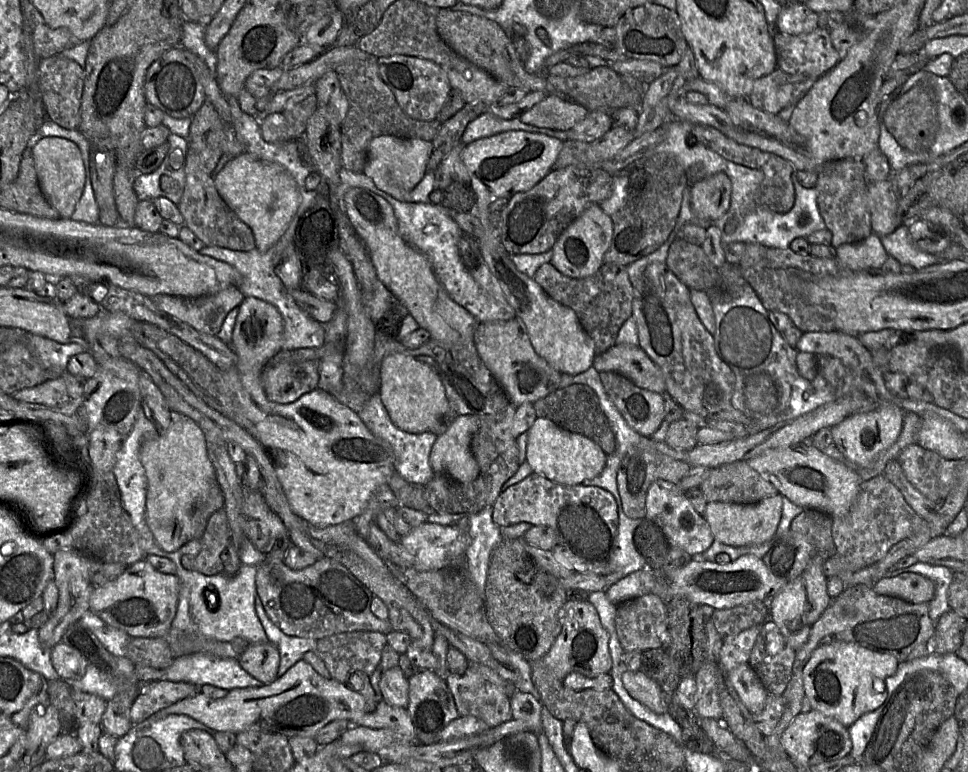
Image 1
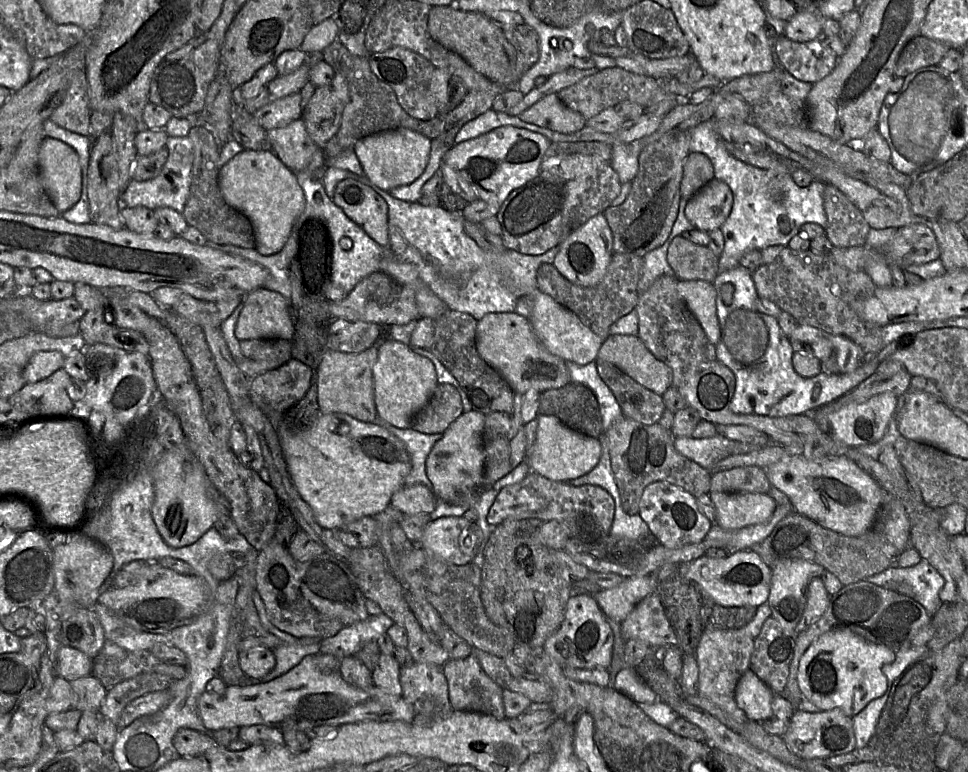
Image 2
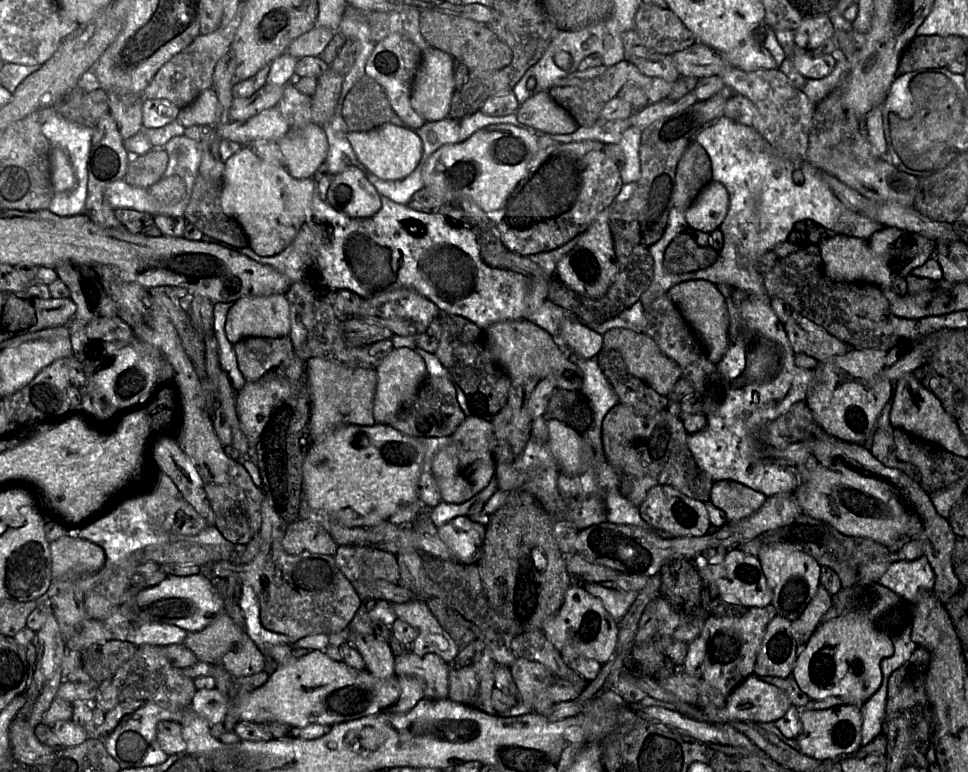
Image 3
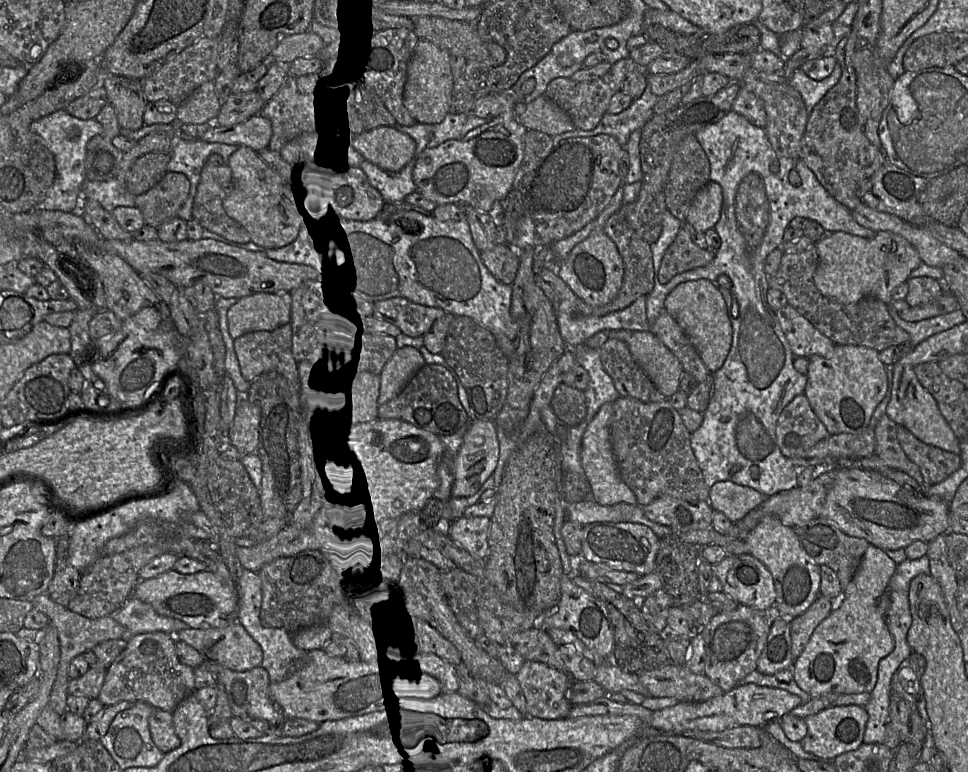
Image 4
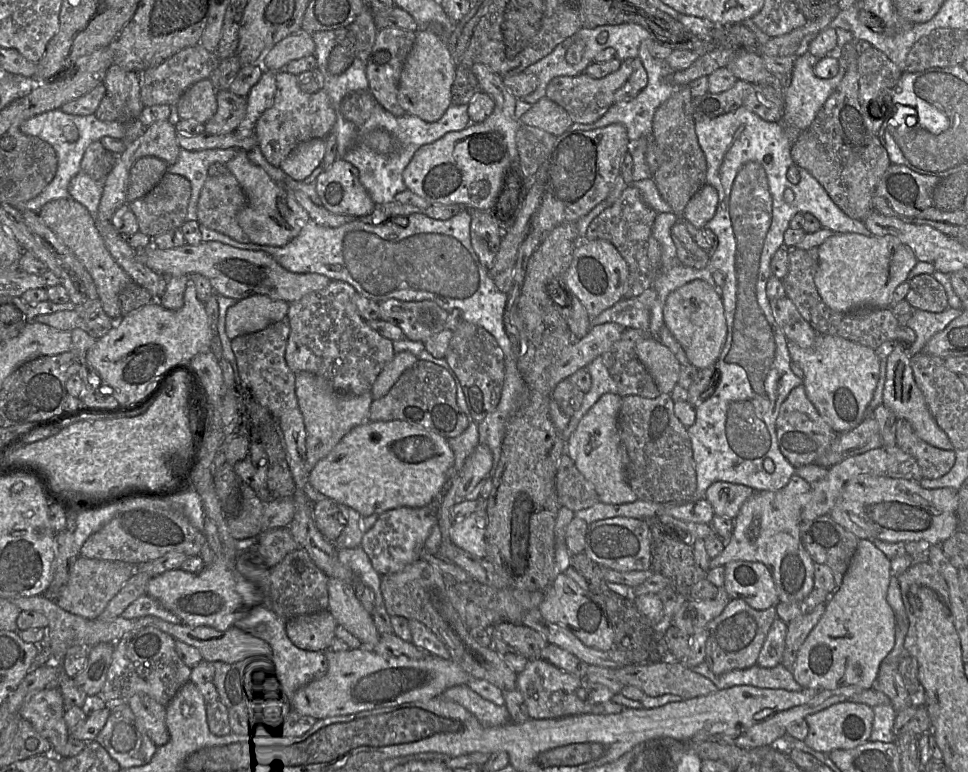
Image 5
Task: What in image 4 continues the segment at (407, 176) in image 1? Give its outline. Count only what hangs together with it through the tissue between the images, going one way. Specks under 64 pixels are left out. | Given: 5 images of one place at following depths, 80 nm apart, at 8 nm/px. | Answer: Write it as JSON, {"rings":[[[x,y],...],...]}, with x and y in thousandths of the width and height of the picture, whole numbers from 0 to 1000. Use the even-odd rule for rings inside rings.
{"rings":[[[389,163],[369,170],[367,187],[376,206],[402,223],[413,222],[429,199],[429,183],[404,163]]]}

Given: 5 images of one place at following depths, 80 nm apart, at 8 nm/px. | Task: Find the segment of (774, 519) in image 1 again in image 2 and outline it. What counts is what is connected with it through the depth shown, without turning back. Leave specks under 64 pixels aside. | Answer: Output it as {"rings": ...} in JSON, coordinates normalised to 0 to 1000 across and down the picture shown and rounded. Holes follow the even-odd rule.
{"rings":[[[735,636],[732,641],[740,659],[738,677],[752,687],[791,677],[803,655],[792,639]]]}

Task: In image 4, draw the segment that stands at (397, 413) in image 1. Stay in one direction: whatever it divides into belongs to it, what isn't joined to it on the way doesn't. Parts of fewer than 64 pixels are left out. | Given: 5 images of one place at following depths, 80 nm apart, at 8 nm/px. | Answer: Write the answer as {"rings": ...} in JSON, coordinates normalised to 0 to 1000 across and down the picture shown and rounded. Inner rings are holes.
{"rings":[[[410,451],[393,484],[390,527],[408,516],[439,472],[438,464],[430,451]]]}

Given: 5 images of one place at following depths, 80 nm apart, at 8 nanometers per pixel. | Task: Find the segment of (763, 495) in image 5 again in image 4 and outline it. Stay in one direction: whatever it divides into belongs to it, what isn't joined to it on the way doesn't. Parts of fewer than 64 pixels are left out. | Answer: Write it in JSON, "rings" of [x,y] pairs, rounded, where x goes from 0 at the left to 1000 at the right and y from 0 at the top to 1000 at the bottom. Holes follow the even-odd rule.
{"rings":[[[800,668],[789,670],[771,696],[770,702],[776,719],[784,724],[795,740],[802,763],[801,785],[807,799],[819,802],[832,793],[844,776],[847,764],[847,732],[834,718],[818,683],[811,681]]]}

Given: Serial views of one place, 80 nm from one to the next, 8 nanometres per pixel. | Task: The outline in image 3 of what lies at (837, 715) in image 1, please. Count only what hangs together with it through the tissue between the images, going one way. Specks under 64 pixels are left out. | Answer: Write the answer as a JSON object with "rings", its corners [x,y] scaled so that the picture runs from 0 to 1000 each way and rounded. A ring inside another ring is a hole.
{"rings":[[[876,794],[846,808],[823,851],[819,874],[838,907],[867,902],[879,913],[890,915],[909,891],[910,856],[924,842],[920,825],[904,816],[893,798]]]}

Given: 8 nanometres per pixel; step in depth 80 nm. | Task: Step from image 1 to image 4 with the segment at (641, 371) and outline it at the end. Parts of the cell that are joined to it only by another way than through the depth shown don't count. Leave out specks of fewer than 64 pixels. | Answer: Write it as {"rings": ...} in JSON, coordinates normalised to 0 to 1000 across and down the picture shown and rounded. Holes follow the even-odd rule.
{"rings":[[[633,427],[629,439],[645,442],[658,473],[670,488],[677,501],[689,516],[701,505],[704,487],[707,482],[702,466],[689,451],[679,435],[671,429]]]}

